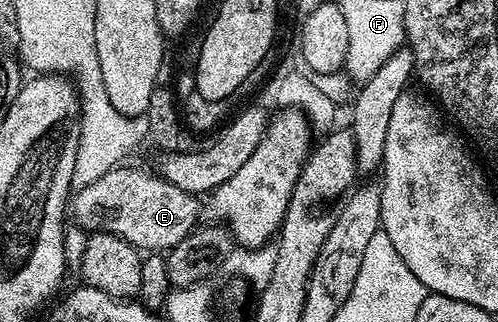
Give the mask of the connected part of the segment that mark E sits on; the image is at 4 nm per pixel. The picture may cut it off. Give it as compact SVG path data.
M125 167L113 168L72 197L71 212L82 224L78 225L89 234L115 234L133 248L149 254L164 253L183 242L183 238L198 225L198 197L187 190L179 190L179 186L167 182L156 171L144 172L141 168Z

